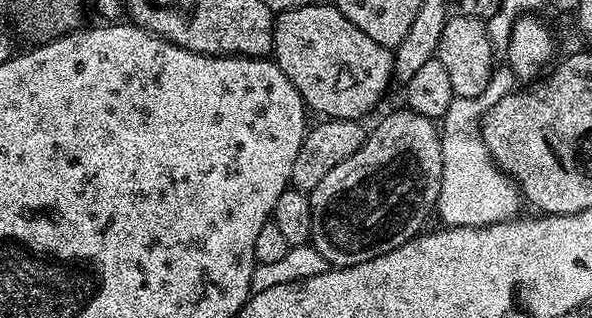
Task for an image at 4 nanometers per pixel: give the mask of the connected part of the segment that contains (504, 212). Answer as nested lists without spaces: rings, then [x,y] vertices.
[[[508,63],[496,65],[491,82],[487,82],[487,90],[475,98],[456,97],[451,106],[447,106],[447,114],[443,117],[441,133],[441,149],[443,150],[443,182],[439,186],[439,198],[435,216],[441,219],[442,225],[451,228],[482,228],[488,224],[498,224],[504,220],[512,220],[523,205],[521,189],[513,180],[497,167],[491,158],[487,146],[479,135],[481,117],[499,98],[514,91],[515,77],[509,71]]]

